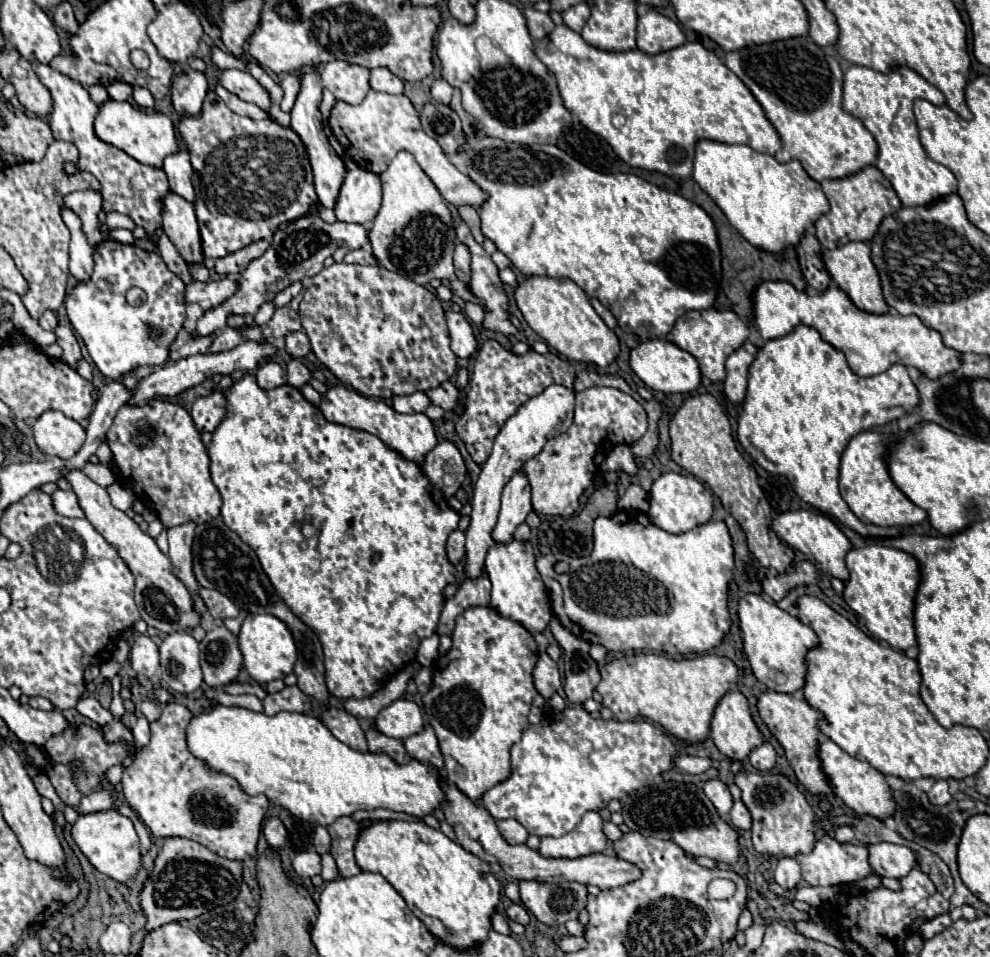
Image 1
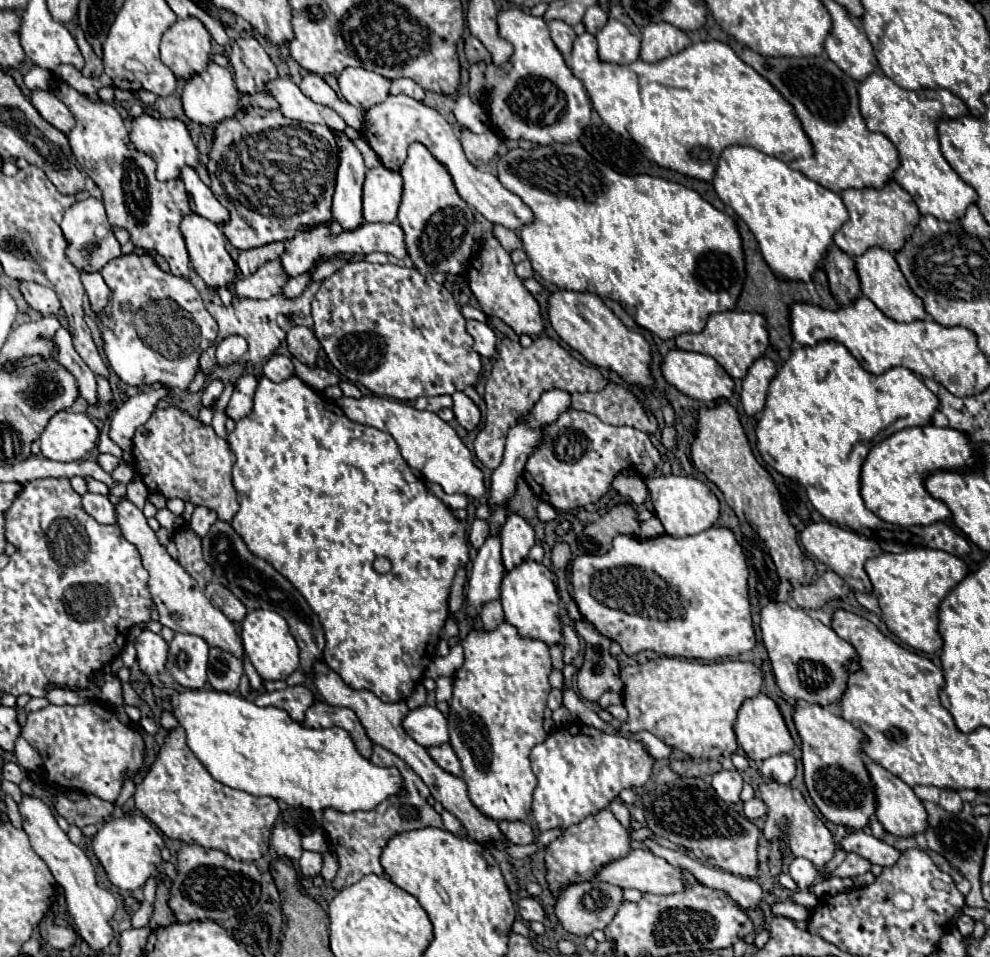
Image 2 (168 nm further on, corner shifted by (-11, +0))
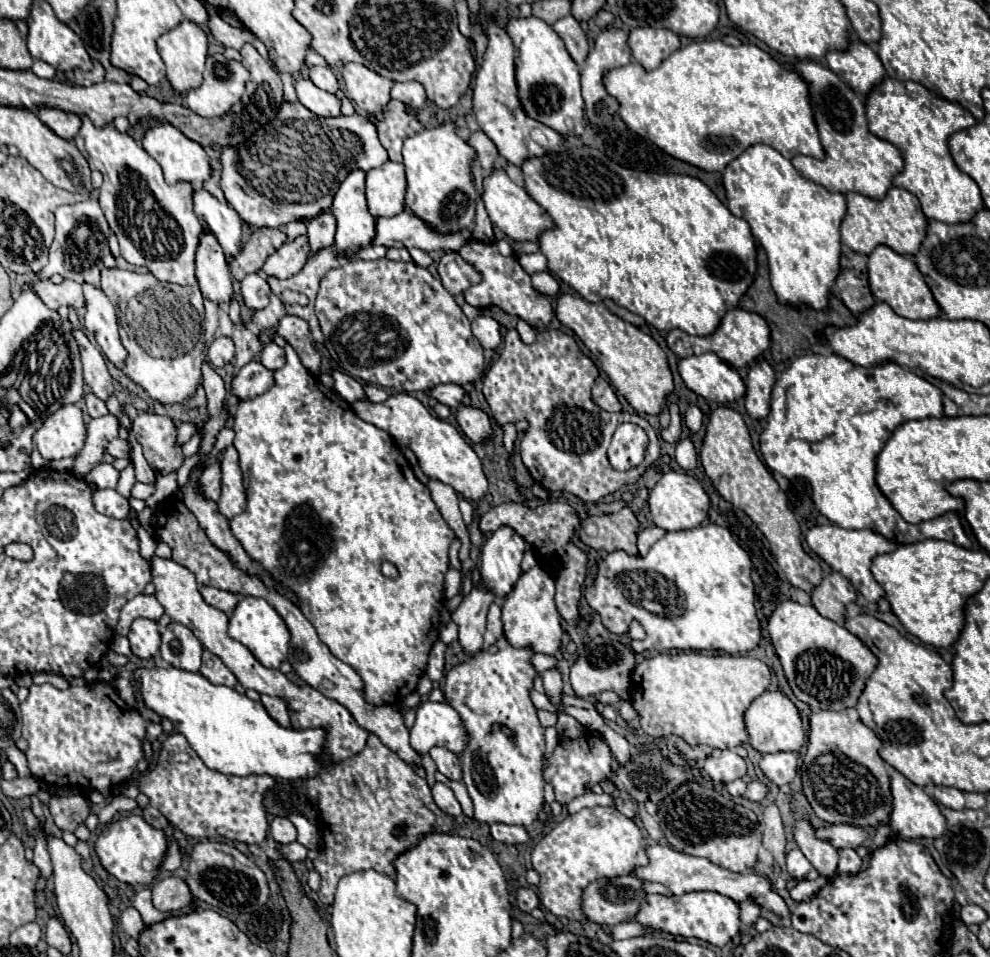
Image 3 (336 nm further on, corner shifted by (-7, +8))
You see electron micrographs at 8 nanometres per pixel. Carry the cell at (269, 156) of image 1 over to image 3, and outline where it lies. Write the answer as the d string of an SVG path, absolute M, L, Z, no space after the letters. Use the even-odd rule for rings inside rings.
M283 102L281 110L277 110L277 118L273 122L267 122L245 142L243 146L227 146L221 150L221 190L227 198L227 202L237 210L241 220L249 228L281 228L287 222L293 220L311 220L317 214L331 208L333 194L337 192L341 180L347 176L347 172L361 168L371 170L381 164L385 164L387 152L381 146L377 138L375 124L369 122L361 114L353 116L337 116L337 118L319 118L313 114L309 116L307 108L299 102Z

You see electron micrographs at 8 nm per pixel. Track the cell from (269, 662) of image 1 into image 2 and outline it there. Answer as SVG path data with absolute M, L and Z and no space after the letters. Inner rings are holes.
M251 610L243 622L243 646L251 660L251 664L257 668L263 680L285 680L291 672L299 668L299 650L295 638L289 634L289 626L285 618L281 618L273 610Z

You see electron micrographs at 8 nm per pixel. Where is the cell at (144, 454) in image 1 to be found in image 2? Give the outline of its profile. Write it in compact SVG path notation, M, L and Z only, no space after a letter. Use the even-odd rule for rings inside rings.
M179 408L155 410L151 418L135 430L133 458L137 464L135 470L151 492L159 492L165 498L191 500L195 506L209 506L217 512L219 520L225 522L231 522L237 514L239 504L231 478L235 454L227 440L219 438L211 426L203 426L187 412Z

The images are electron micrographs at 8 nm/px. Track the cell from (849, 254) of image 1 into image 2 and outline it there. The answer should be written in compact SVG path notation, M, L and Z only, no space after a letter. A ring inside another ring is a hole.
M869 248L863 256L855 258L857 272L861 280L861 292L889 318L895 322L913 322L913 320L925 320L927 312L923 306L923 300L909 288L899 264L895 262L893 254L883 248Z

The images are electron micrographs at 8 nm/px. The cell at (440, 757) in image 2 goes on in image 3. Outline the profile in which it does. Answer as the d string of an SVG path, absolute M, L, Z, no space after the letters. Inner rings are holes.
M435 746L429 756L435 760L437 768L441 774L445 774L451 780L461 780L461 764L459 764L459 756L453 754L451 750L445 750L441 746Z

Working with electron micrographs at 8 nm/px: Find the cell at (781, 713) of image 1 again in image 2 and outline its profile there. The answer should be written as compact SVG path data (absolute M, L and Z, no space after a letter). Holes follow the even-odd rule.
M797 702L795 706L793 720L803 742L801 750L805 766L805 786L815 806L829 822L861 830L869 824L871 816L877 810L875 786L865 768L865 754L861 748L865 742L865 734L851 722L841 718L838 707L834 711L803 702Z

